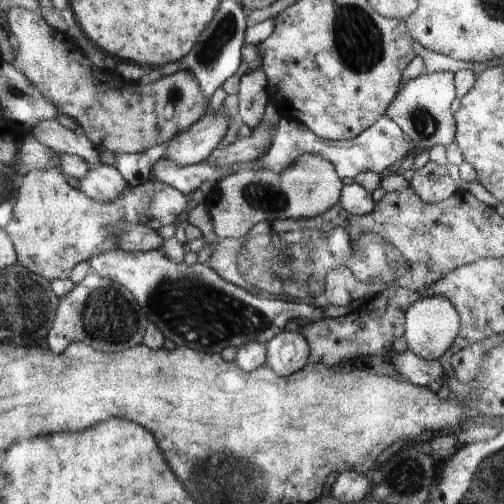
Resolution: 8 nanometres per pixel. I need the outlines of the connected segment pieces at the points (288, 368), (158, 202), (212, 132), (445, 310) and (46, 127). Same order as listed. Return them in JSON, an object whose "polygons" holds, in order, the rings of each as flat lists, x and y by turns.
{"polygons":[[[284,331,266,343,266,365,276,368,280,376,302,370,309,362,309,344,302,332]],[[60,168,30,171,22,178,13,219,4,230,15,246,18,262,28,272,48,277,48,280,69,278,79,263,87,261,92,255,117,248,115,238,107,230,108,225,124,221,138,222,160,230,162,226,176,222,190,202,190,196,158,180,148,179,142,184,129,187,122,196,105,203,95,201,70,185]],[[222,108,215,115,211,111,208,112,198,122,192,123,188,130,182,131,172,138,167,148,167,154,163,158,170,159,179,165,191,165,206,161,211,156,211,152,219,146,233,120,232,117,221,112]],[[442,295,420,298,407,311,407,331,404,332,408,348,424,360,439,359,458,338,462,320,455,305]],[[56,119,39,120,32,134,40,144,55,153,68,153,83,158,88,164,99,160,100,149,87,136,62,127]]]}

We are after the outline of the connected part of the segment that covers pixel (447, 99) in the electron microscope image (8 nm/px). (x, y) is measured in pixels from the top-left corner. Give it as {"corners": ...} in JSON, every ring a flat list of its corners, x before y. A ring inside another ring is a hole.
{"corners":[[452,71,426,73,410,79,399,88,394,102,387,108,386,115,411,136,419,151,430,150,436,144,447,147,454,142,454,118,452,118,452,100,456,98,454,74]]}

